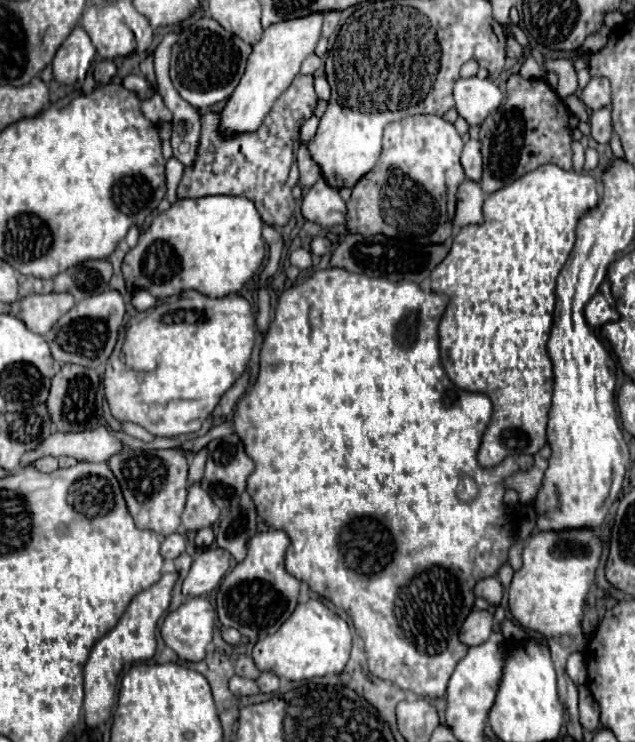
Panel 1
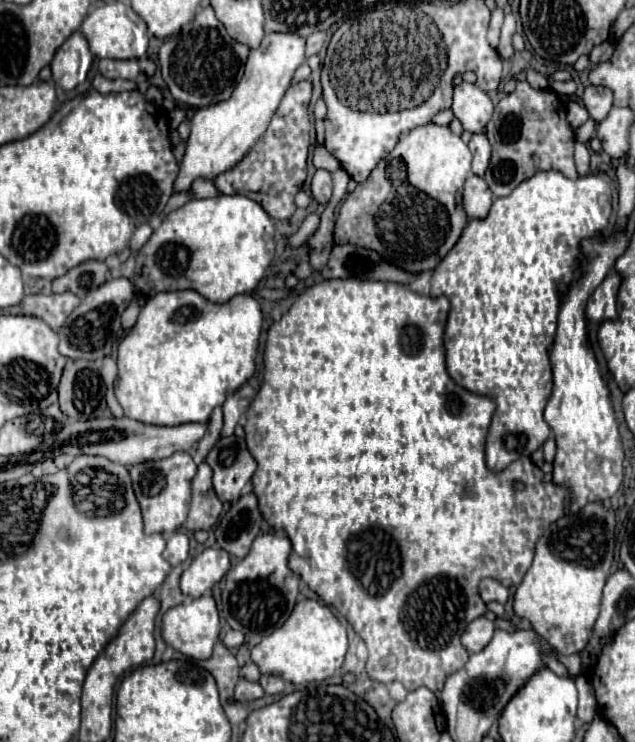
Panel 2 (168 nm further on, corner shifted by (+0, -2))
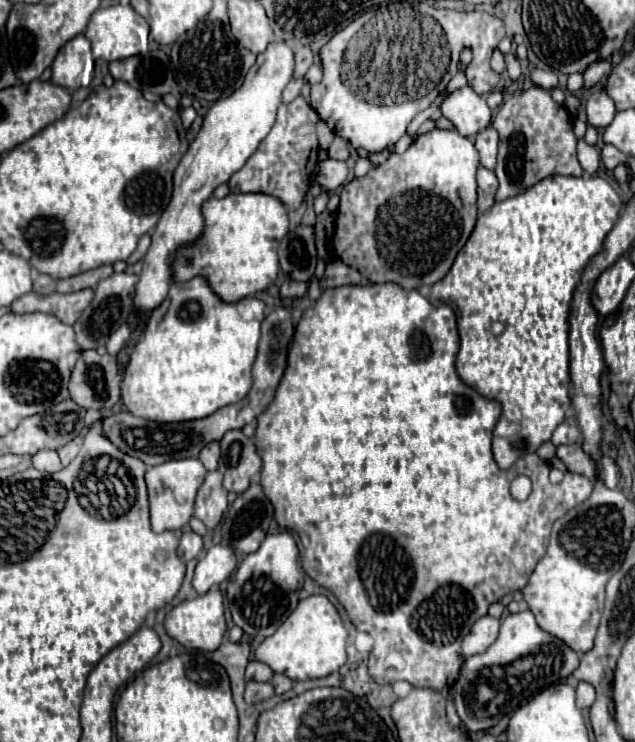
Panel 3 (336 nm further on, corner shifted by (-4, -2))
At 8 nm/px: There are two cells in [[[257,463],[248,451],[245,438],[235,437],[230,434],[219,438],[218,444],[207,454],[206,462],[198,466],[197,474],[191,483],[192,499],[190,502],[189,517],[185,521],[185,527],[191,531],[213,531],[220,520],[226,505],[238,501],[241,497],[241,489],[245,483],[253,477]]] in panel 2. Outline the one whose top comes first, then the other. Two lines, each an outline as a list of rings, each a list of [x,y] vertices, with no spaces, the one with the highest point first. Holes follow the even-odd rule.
[[[233,434],[219,438],[218,444],[207,454],[206,462],[213,471],[213,489],[219,500],[227,505],[238,501],[241,489],[257,467],[245,438]]]
[[[207,462],[198,466],[197,474],[191,483],[192,499],[190,502],[189,517],[185,527],[191,531],[213,531],[223,511],[226,509],[215,493],[212,484],[213,471]]]

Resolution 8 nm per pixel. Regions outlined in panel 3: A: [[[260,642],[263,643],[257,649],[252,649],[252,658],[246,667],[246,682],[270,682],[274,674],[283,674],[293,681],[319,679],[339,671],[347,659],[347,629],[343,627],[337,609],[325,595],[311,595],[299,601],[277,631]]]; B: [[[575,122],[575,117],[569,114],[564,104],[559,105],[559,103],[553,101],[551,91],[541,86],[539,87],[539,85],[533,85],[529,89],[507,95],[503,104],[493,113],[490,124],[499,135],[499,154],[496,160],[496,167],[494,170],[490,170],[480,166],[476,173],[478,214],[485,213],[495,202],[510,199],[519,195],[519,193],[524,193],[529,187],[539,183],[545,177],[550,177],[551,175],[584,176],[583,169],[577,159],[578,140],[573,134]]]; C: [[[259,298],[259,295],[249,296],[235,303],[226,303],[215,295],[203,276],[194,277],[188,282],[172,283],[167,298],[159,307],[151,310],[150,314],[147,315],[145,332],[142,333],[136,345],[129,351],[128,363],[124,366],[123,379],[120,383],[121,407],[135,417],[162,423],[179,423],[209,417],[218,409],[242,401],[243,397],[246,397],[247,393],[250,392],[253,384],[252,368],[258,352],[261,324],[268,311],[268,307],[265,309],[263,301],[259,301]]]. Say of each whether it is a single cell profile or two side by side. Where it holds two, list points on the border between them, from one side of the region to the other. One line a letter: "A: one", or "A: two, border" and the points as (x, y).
A: two, border (251, 658), (264, 662), (273, 674)
B: two, border (494, 170), (497, 180), (494, 196), (496, 201)
C: one

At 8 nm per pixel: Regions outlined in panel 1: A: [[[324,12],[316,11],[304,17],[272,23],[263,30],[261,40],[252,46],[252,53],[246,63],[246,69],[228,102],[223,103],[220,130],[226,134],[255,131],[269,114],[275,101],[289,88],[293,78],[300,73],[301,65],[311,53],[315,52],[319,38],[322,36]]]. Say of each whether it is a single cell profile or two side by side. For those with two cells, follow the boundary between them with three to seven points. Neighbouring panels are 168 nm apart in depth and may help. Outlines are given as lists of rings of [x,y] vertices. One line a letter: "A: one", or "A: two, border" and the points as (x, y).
A: one

